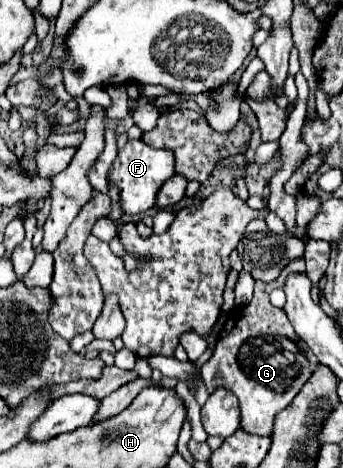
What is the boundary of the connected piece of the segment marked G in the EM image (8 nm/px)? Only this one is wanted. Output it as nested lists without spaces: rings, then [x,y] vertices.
[[[301,257],[289,262],[273,282],[255,282],[253,300],[247,306],[237,306],[229,312],[227,322],[219,332],[213,356],[201,366],[201,376],[209,394],[217,388],[227,388],[237,396],[241,408],[241,428],[249,434],[271,436],[275,414],[291,404],[299,388],[319,366],[315,354],[307,348],[307,344],[303,344],[303,340],[299,340],[299,336],[295,336],[285,312],[269,304],[269,292],[273,288],[283,286],[291,273],[305,270],[305,259]]]

